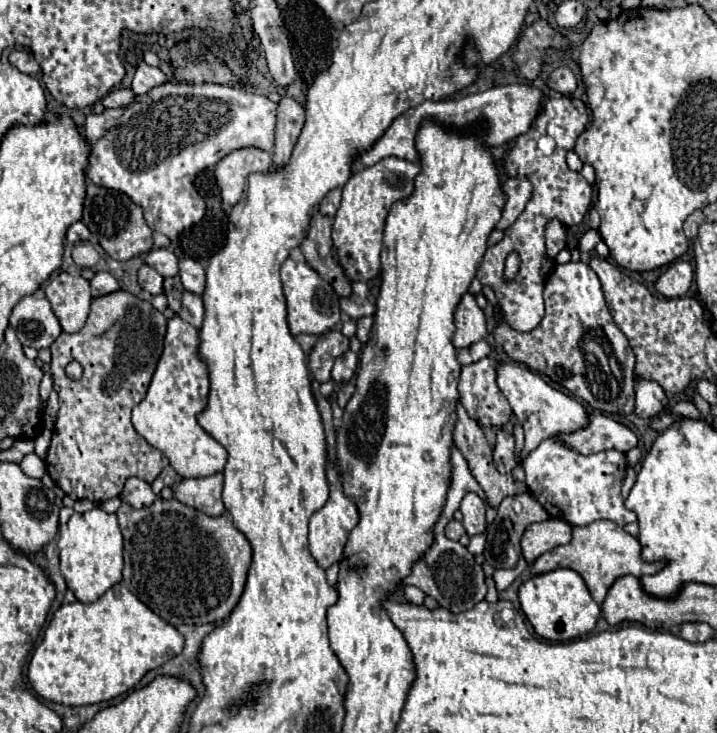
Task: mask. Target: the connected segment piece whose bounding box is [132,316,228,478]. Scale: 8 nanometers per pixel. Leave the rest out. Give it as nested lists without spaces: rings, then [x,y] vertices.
[[[174,316],[168,320],[168,332],[164,338],[164,352],[160,356],[158,368],[152,376],[150,388],[140,404],[134,406],[132,410],[132,426],[134,430],[156,450],[160,450],[168,460],[170,466],[182,476],[182,478],[202,478],[202,476],[212,476],[216,472],[222,472],[226,466],[228,452],[224,446],[220,446],[208,432],[202,430],[198,424],[198,414],[206,408],[208,402],[208,390],[210,390],[210,380],[208,380],[208,368],[198,352],[200,336],[194,326],[184,322],[180,316]]]

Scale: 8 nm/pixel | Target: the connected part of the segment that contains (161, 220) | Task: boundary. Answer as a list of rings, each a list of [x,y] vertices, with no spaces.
[[[160,84],[146,94],[136,96],[134,102],[124,108],[104,108],[104,112],[100,114],[86,116],[84,134],[92,146],[86,176],[98,186],[128,194],[130,200],[144,210],[144,220],[154,232],[162,232],[170,240],[176,240],[182,230],[200,222],[206,212],[206,202],[198,194],[192,174],[202,172],[206,166],[218,164],[226,154],[240,148],[254,146],[272,152],[276,132],[276,108],[278,104],[268,100],[266,96],[252,94],[242,88],[220,84]]]

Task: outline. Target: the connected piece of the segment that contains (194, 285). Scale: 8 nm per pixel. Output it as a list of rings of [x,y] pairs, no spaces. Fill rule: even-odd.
[[[180,258],[180,278],[182,278],[182,286],[188,292],[194,294],[202,294],[204,286],[206,286],[206,276],[204,276],[204,268],[200,262],[192,260],[192,258]]]

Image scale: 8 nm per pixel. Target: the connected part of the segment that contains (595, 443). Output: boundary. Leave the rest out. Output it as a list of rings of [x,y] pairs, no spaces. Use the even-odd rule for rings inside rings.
[[[594,414],[588,428],[582,428],[572,434],[558,436],[570,444],[572,450],[580,454],[594,454],[608,448],[628,452],[638,444],[638,436],[624,424],[616,422],[612,416]]]

